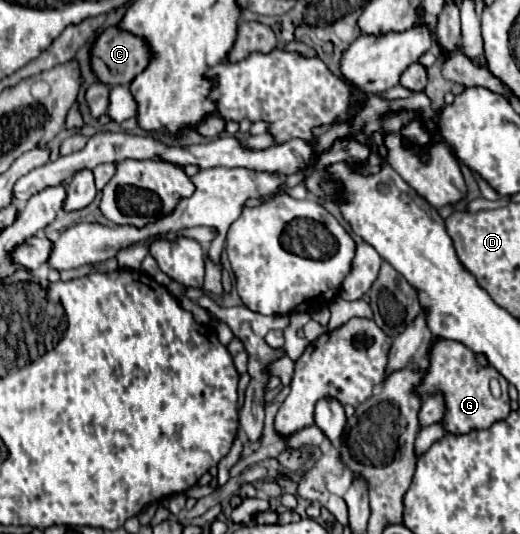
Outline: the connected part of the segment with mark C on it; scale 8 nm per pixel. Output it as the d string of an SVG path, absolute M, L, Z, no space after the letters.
M107 28L93 46L93 70L101 82L109 86L131 84L151 60L149 46L143 38L121 30Z

